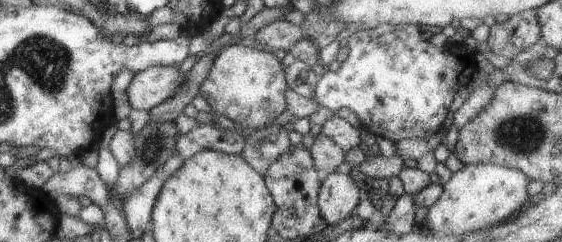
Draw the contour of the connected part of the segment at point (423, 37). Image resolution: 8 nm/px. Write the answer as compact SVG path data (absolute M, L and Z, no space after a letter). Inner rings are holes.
M386 24L358 31L347 40L348 57L337 71L324 74L318 80L312 98L316 98L321 107L332 110L348 107L358 115L362 129L392 142L404 138L427 138L440 132L444 120L448 117L448 109L454 101L454 95L461 86L470 83L474 72L478 71L474 54L466 53L464 45L455 42L452 45L435 46L428 41L425 28L416 24ZM457 67L464 67L465 70L458 74Z

